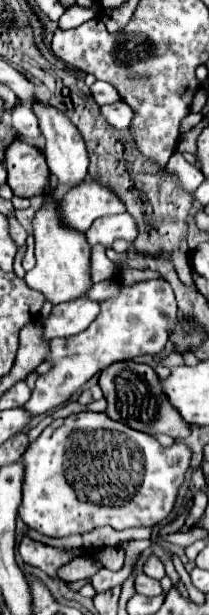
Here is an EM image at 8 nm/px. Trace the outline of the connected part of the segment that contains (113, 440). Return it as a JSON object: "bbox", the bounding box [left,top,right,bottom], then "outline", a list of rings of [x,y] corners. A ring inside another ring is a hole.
{"bbox":[19,411,191,537],"outline":[[[83,411],[65,419],[55,419],[21,457],[21,463],[25,465],[25,481],[19,517],[27,527],[49,537],[87,533],[105,525],[113,529],[153,527],[171,513],[179,485],[189,469],[189,461],[191,451],[187,445],[175,443],[171,447],[161,447],[155,437],[135,431],[121,421],[113,421],[105,413]]]}

